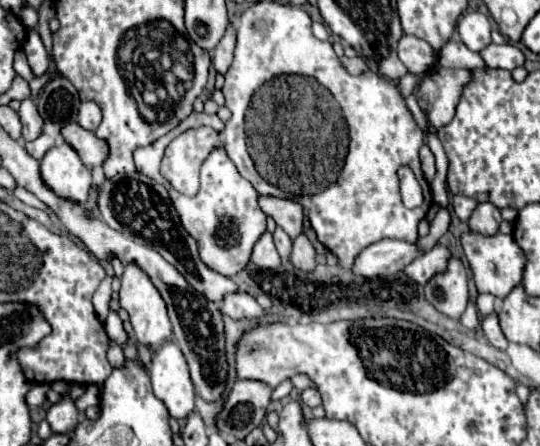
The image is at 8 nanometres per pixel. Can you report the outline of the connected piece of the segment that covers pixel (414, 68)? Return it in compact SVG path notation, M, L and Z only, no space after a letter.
M403 35L399 39L397 53L405 67L409 69L409 73L413 75L425 75L425 71L431 69L435 57L435 51L431 49L431 45L427 45L427 41L411 35Z

